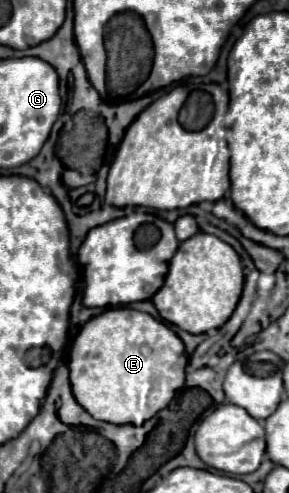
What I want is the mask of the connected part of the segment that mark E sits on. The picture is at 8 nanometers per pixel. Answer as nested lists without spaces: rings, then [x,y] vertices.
[[[108,308],[90,318],[70,348],[70,384],[76,402],[96,420],[142,426],[184,386],[188,354],[184,342],[146,312]]]

